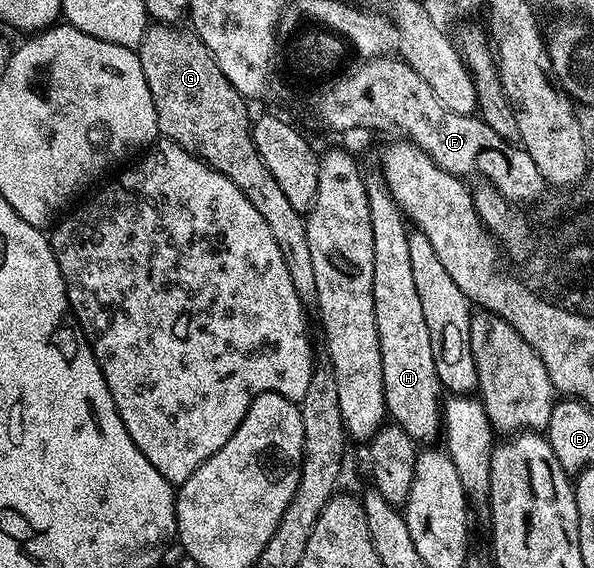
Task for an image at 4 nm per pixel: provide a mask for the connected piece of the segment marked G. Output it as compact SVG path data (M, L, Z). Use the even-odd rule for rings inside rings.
M156 23L149 26L148 32L142 37L138 54L142 73L146 77L146 85L150 85L150 93L154 101L154 109L158 113L158 129L160 135L169 143L176 143L191 155L201 159L218 173L230 177L242 193L246 193L246 201L262 213L266 225L270 225L270 233L274 233L274 241L278 241L278 249L282 249L282 261L286 261L286 269L290 269L290 279L294 281L294 289L298 289L298 297L304 302L305 308L316 307L316 282L314 281L314 264L310 258L310 241L306 237L306 219L286 198L286 193L278 189L278 181L270 177L270 169L258 157L258 149L252 140L253 120L248 119L248 107L243 95L222 77L222 69L218 69L218 61L206 49L206 45L197 37L196 32L180 25Z

